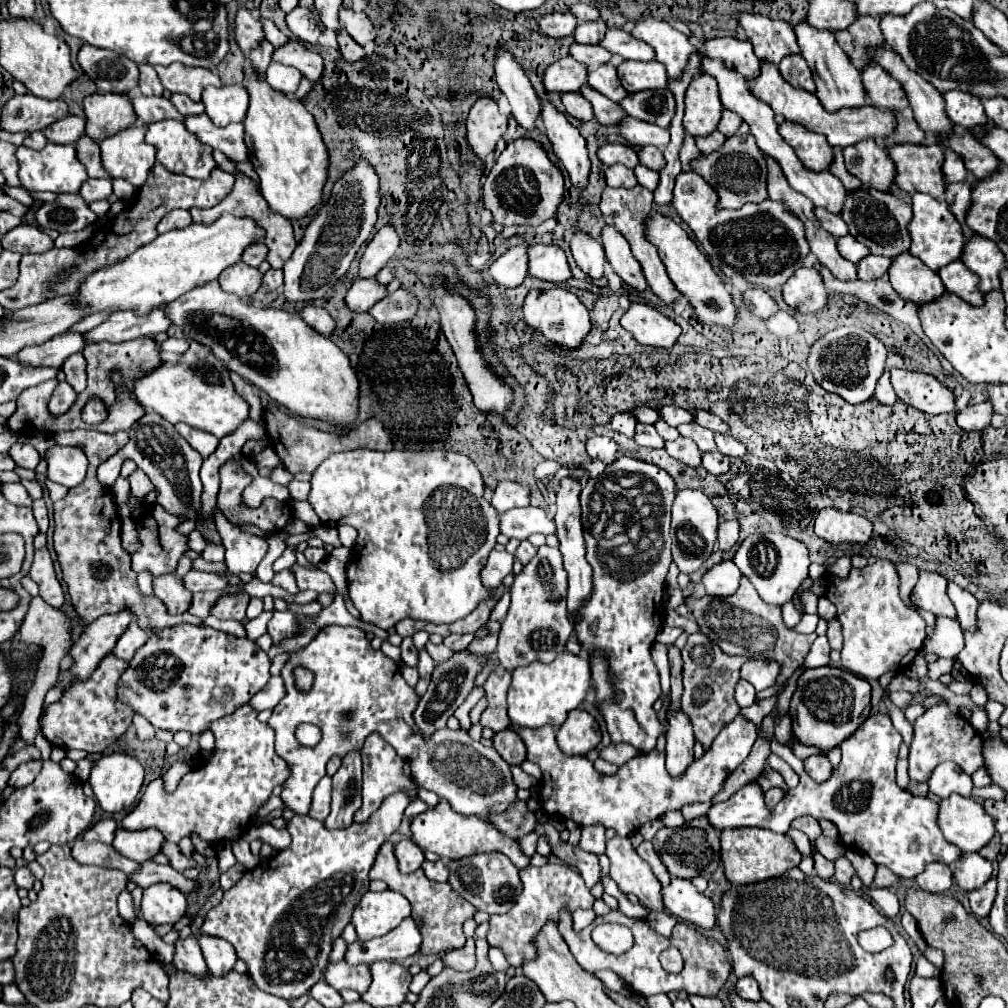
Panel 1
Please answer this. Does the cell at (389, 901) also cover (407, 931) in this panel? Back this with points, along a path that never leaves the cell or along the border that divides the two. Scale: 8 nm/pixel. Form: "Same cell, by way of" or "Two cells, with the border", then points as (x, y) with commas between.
Two cells, with the border (359, 940), (376, 939), (377, 937), (385, 936), (387, 933), (390, 933), (393, 929), (396, 929), (407, 917), (409, 917), (410, 914), (412, 914)

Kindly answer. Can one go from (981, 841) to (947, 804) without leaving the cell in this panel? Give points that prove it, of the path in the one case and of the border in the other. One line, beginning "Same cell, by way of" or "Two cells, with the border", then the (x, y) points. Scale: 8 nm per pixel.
Same cell, by way of (963, 826)

